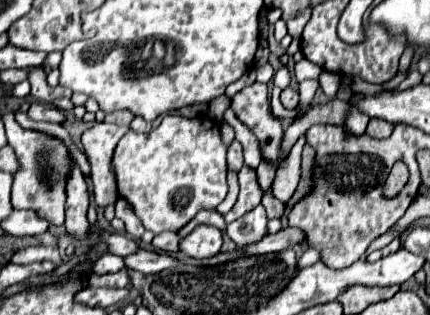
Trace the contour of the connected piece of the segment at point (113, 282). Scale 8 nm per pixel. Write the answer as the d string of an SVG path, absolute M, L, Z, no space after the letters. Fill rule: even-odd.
M122 268L116 274L104 274L104 276L90 276L90 286L108 286L108 288L128 288L130 284L130 276L128 270Z

